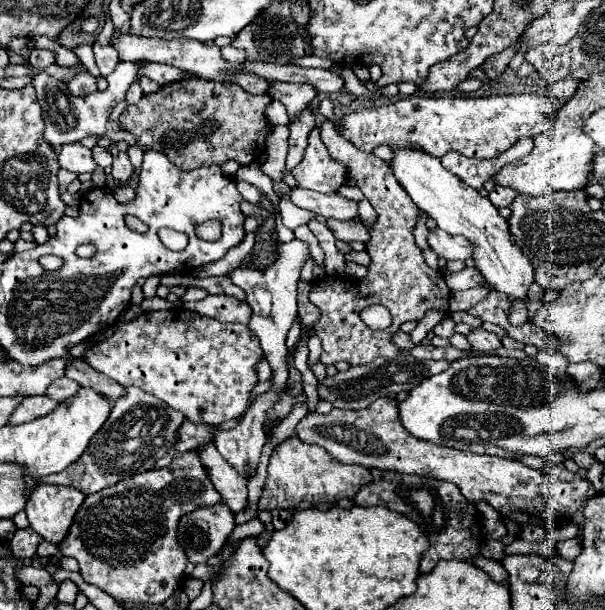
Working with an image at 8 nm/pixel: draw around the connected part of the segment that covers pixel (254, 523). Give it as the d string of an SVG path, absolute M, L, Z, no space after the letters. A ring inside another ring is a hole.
M254 518L244 524L236 525L225 545L246 537L258 537L264 530L264 524L258 518Z

